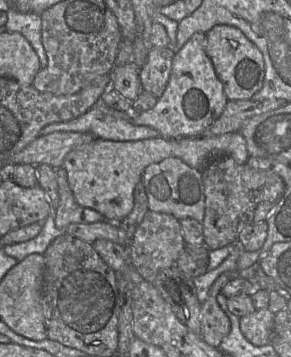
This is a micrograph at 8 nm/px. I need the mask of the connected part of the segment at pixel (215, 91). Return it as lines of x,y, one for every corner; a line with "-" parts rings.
197,32
175,53
164,93
153,108
141,114
133,114
132,123
151,127
166,139
194,138
203,135
221,115
228,101
212,61
206,54
205,43
206,34

